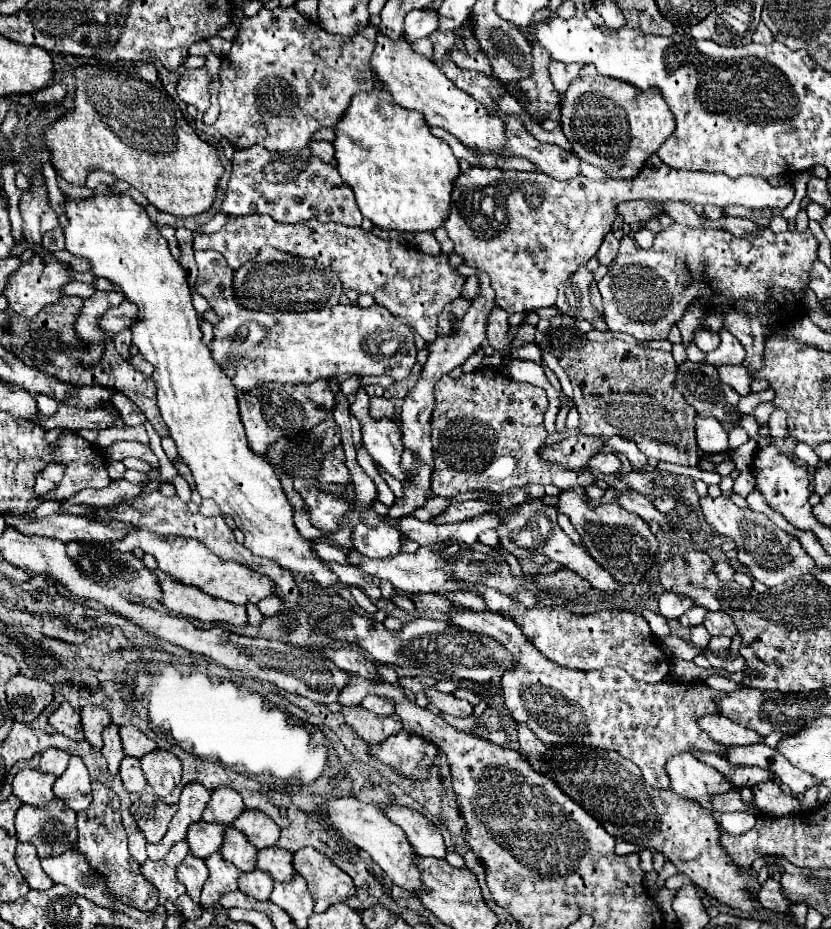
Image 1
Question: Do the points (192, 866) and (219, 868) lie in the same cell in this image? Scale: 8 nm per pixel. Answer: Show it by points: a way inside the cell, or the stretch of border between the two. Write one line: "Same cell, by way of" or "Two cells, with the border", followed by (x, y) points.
Two cells, with the border (200, 903), (202, 888), (204, 887), (204, 884), (206, 883), (206, 880), (209, 876), (209, 870), (206, 866), (205, 859)

